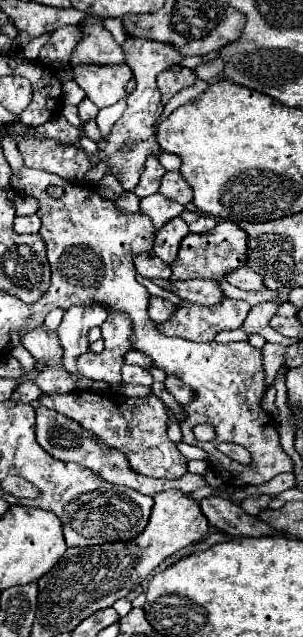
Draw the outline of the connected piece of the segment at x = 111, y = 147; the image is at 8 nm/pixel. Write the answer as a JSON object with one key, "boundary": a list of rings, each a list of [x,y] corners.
{"boundary":[[[126,38],[126,42],[122,46],[124,46],[124,52],[128,54],[126,64],[130,68],[136,68],[136,88],[128,94],[128,98],[126,98],[128,106],[126,106],[124,114],[118,118],[118,122],[112,126],[112,132],[108,136],[108,146],[98,154],[100,162],[86,174],[86,182],[98,184],[100,178],[104,176],[104,172],[110,170],[118,176],[122,188],[130,192],[140,182],[146,156],[152,152],[158,152],[154,124],[162,114],[162,102],[160,102],[158,86],[156,86],[156,76],[162,70],[168,70],[168,68],[180,64],[184,56],[176,50],[176,46],[156,42],[156,40],[146,40],[146,38]]]}

